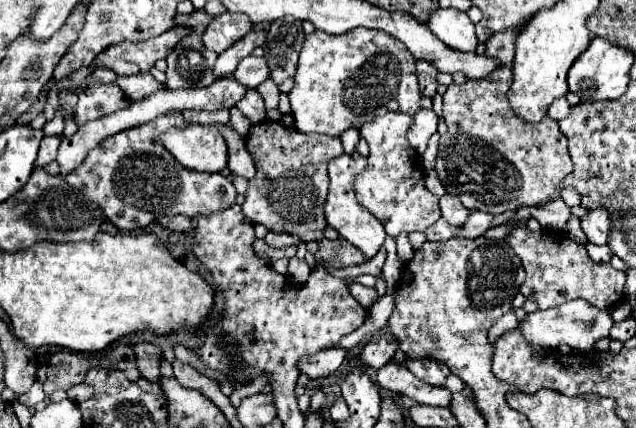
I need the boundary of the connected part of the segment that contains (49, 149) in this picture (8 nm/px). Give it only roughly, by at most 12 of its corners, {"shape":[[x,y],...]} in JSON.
{"shape":[[44,137],[36,165],[44,167],[56,159],[60,137]]}

